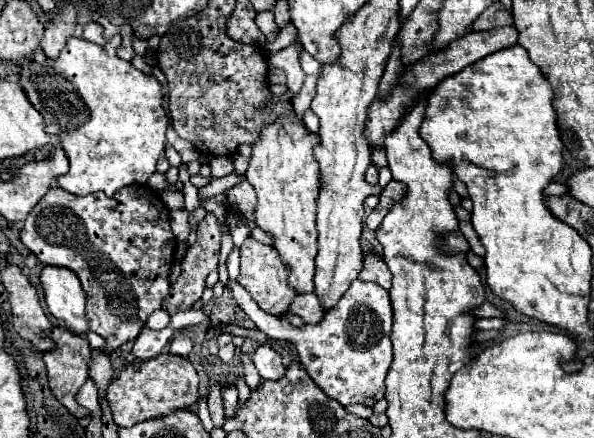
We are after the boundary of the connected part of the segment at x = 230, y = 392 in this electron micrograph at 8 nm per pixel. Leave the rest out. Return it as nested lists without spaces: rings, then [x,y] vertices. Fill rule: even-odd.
[[[222,384],[220,392],[222,392],[222,398],[224,398],[224,412],[226,412],[226,416],[232,416],[234,406],[238,402],[238,392],[236,392],[236,388],[232,384]]]

